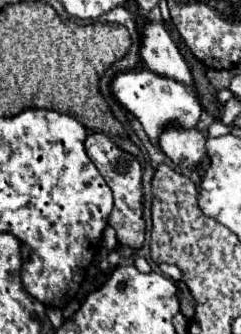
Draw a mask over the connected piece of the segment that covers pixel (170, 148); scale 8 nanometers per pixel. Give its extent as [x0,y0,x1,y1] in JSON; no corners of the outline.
[159,127,207,169]

